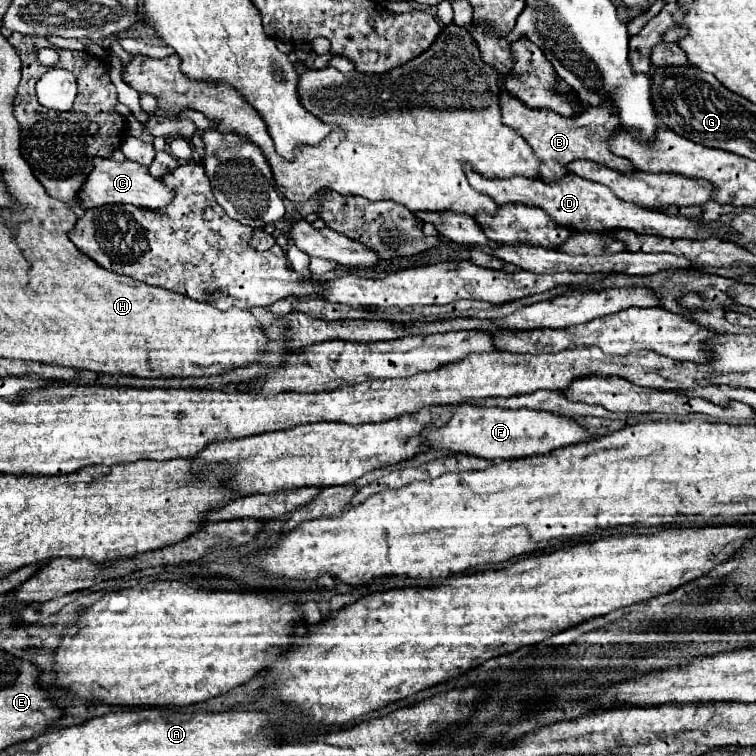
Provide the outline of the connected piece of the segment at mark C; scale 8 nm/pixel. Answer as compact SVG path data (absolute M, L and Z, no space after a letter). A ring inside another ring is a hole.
M94 158L94 170L90 172L90 178L86 178L86 184L80 192L80 204L82 208L96 208L104 204L132 204L146 210L164 210L168 202L174 198L174 190L166 186L160 178L154 178L148 168L140 162L114 162L110 158Z

